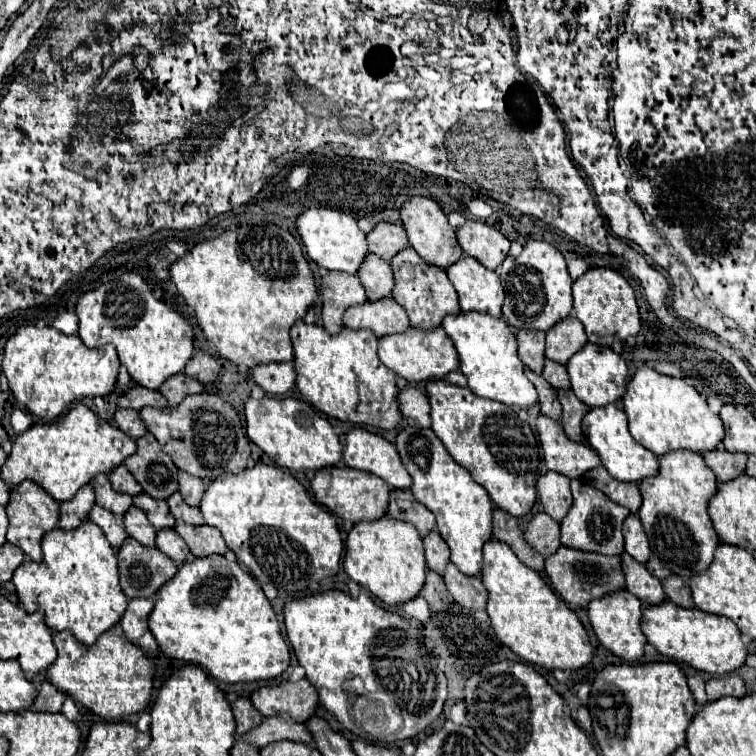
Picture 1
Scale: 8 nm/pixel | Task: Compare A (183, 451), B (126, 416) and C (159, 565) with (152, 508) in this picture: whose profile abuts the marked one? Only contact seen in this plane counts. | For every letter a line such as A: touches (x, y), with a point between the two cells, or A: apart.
A: apart
B: apart
C: apart

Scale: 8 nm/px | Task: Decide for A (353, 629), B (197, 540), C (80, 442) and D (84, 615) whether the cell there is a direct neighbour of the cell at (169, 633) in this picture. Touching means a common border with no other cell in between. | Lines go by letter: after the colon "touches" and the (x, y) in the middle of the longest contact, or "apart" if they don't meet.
A: touches (286, 640)
B: touches (208, 555)
C: apart
D: apart

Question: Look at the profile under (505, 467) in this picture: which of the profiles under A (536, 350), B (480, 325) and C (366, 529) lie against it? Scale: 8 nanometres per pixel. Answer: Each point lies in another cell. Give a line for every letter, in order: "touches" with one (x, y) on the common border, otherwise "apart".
A: apart
B: touches (491, 399)
C: apart

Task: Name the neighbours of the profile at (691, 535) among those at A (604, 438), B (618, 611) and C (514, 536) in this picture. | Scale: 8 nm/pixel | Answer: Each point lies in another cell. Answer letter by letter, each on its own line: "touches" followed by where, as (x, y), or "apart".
A: touches (653, 475)
B: apart
C: apart

